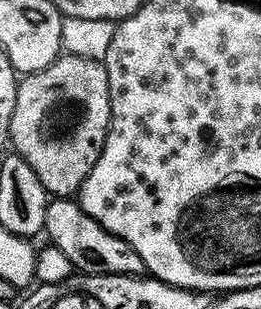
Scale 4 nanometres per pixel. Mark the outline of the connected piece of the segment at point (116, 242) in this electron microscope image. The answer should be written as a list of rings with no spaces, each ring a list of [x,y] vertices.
[[[54,197],[48,203],[44,215],[46,224],[44,233],[49,244],[60,247],[64,255],[73,263],[79,273],[115,273],[116,275],[143,276],[146,273],[146,264],[124,239],[104,231],[88,211],[84,211],[77,200],[69,197]]]

